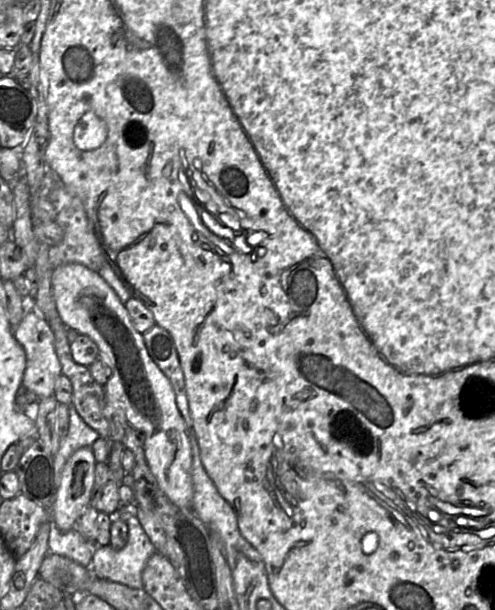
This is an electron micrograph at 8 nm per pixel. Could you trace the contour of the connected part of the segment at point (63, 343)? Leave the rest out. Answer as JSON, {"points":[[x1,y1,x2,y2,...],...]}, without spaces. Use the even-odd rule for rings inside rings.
{"points":[[57,313,47,320,55,337,55,349,62,367,73,386,72,406,81,418,95,431,100,438,110,440,109,423,104,416,103,408,106,400,105,386,93,378,90,369,75,362,71,353,71,343,67,338,67,327]]}

